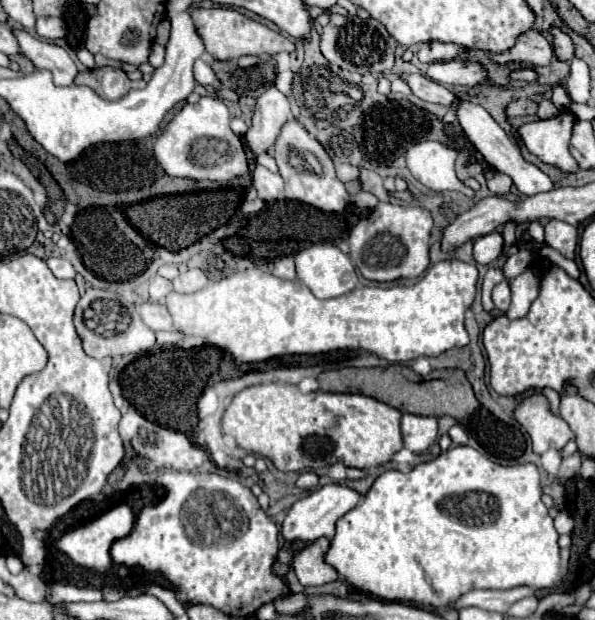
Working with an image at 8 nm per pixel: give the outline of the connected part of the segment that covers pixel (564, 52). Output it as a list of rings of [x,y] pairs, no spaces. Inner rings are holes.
[[[557,27],[551,29],[551,35],[555,39],[555,53],[559,59],[573,59],[573,51],[571,51],[571,39],[567,39],[565,33],[561,33]]]

